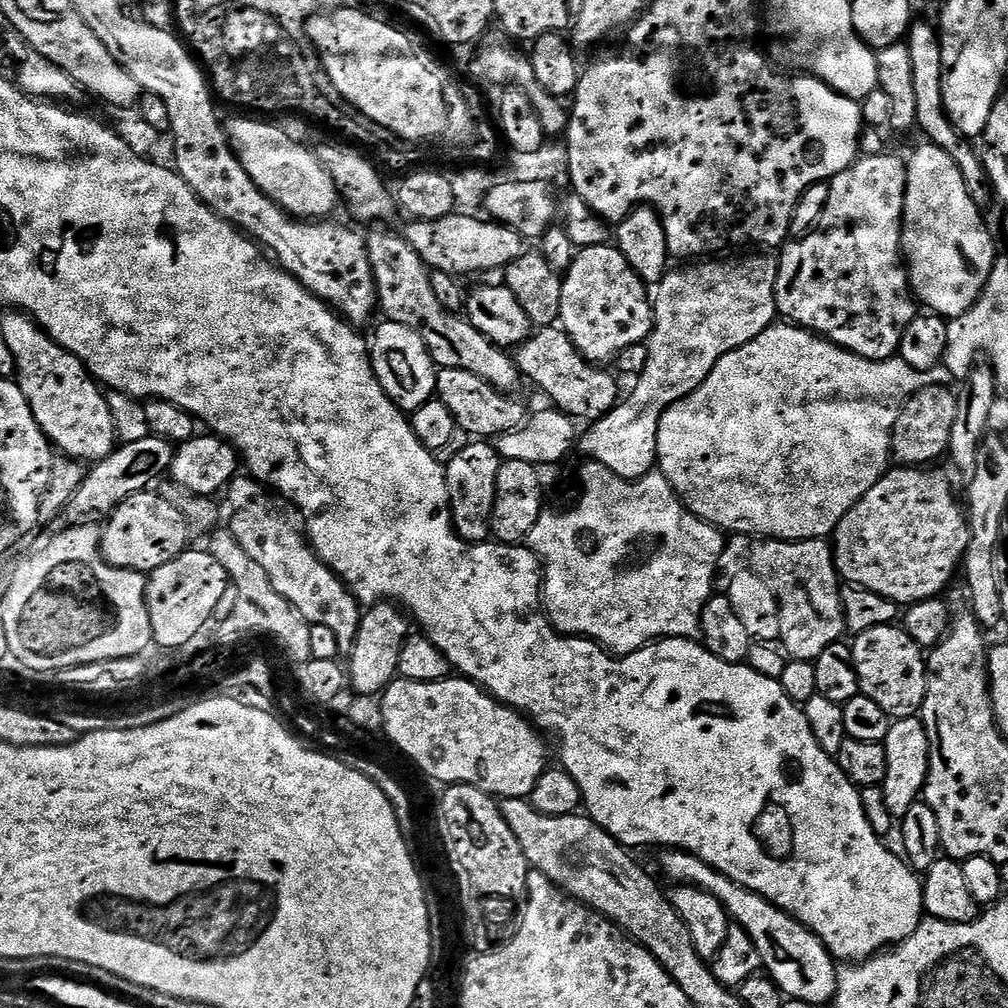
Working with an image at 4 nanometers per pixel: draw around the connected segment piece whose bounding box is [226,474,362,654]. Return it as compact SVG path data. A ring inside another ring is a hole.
M248 474L237 475L226 489L227 496L232 507L230 531L234 538L238 538L242 550L246 550L246 554L250 554L250 558L266 570L266 578L270 578L274 590L278 590L278 594L285 596L300 611L304 621L311 625L330 626L330 630L334 630L334 638L338 638L341 653L351 653L356 644L362 605L348 585L334 574L334 570L330 570L330 566L320 561L307 535L301 529L299 532L284 517L283 510L275 504L277 501L260 481Z

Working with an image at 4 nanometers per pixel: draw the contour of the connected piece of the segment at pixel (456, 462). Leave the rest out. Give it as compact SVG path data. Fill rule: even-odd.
M471 442L460 454L450 457L444 470L452 524L457 536L461 536L468 544L482 544L492 536L492 511L502 461L499 451L488 444L491 443Z

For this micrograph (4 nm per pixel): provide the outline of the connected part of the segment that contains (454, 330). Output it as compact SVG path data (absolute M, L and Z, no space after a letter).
M376 226L369 232L372 233L367 233L366 247L376 283L378 308L381 313L384 311L383 319L410 326L410 330L426 342L437 369L466 370L494 385L499 392L515 393L515 388L522 384L515 359L482 335L463 315L448 312L446 306L438 302L438 294L434 294L432 285L432 272L422 258L418 258L414 246L410 246L399 231L391 232L388 226Z

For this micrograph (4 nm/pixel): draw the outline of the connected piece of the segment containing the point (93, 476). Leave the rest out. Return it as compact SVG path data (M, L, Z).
M148 435L146 438L138 438L129 444L121 443L112 449L112 453L104 460L95 461L85 471L84 481L78 486L78 490L73 494L72 501L66 505L67 515L72 518L88 518L91 512L104 512L111 514L128 496L133 496L135 492L143 492L151 489L171 469L172 453L174 445L170 440L164 440L161 436Z

